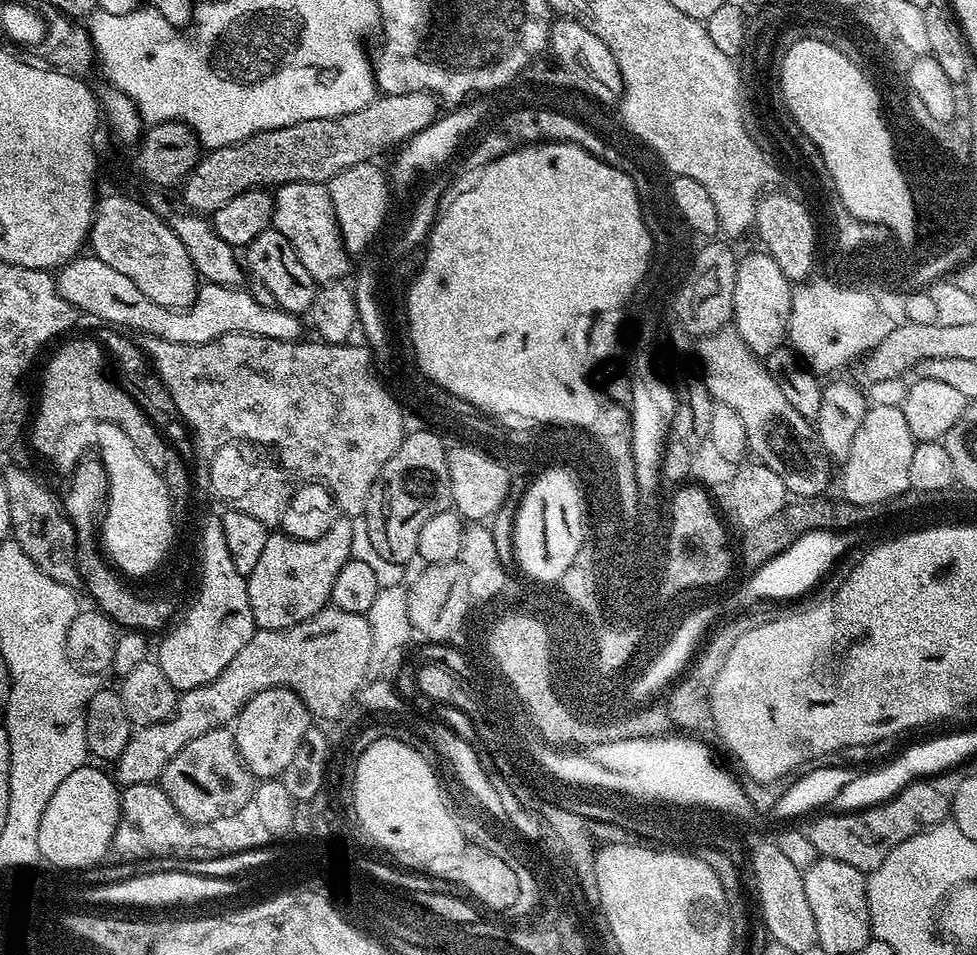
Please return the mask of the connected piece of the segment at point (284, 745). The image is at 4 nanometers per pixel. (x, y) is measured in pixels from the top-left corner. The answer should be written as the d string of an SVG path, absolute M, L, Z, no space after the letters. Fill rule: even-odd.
M289 688L262 690L254 694L250 702L246 702L246 706L234 721L236 748L253 777L260 780L280 778L283 777L290 758L294 758L294 753L298 751L308 727L310 727L308 708L296 693Z

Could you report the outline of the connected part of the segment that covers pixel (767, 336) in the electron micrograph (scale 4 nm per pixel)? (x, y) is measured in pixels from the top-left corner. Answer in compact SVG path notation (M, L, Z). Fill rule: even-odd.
M767 251L741 255L737 266L737 281L734 282L732 320L738 335L755 356L767 358L785 343L788 324L791 322L791 298L793 285L782 274L778 262Z

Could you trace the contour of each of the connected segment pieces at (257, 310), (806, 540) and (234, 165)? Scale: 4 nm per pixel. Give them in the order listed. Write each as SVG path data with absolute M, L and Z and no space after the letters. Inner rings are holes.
M77 254L55 273L56 289L70 302L77 313L97 316L105 325L117 326L122 330L133 328L145 332L145 337L178 342L179 344L205 344L231 332L245 332L251 336L265 336L275 340L301 339L301 317L284 308L259 304L254 297L240 286L204 282L197 287L196 300L188 308L167 308L150 302L126 274L118 274L114 266L106 266L96 256Z
M852 530L812 531L803 535L794 545L788 547L782 554L772 558L764 566L755 569L742 586L735 589L730 600L738 604L752 604L758 600L797 599L809 593L832 569L848 551L856 545L857 533Z
M411 92L398 96L379 95L370 101L362 110L351 112L345 116L335 116L333 120L307 120L298 122L294 126L275 128L269 132L258 132L247 140L238 144L231 144L225 148L213 148L207 154L201 155L196 161L195 168L188 173L183 181L185 209L197 214L211 214L217 212L230 198L242 194L251 188L264 188L265 186L279 186L293 184L294 182L310 182L311 184L324 184L333 180L343 168L355 164L367 164L375 161L376 156L388 152L392 147L403 145L412 136L426 130L435 123L438 117L438 101L430 92Z

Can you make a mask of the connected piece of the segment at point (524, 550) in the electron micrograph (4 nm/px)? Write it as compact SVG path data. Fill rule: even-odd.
M549 467L541 471L536 481L529 483L523 489L524 497L520 500L520 509L516 512L516 533L512 536L514 548L520 551L517 560L524 560L524 568L532 572L532 581L540 586L555 585L561 581L565 569L570 567L573 553L578 551L580 535L584 532L584 508L580 504L580 491L572 484L570 474L558 467Z

